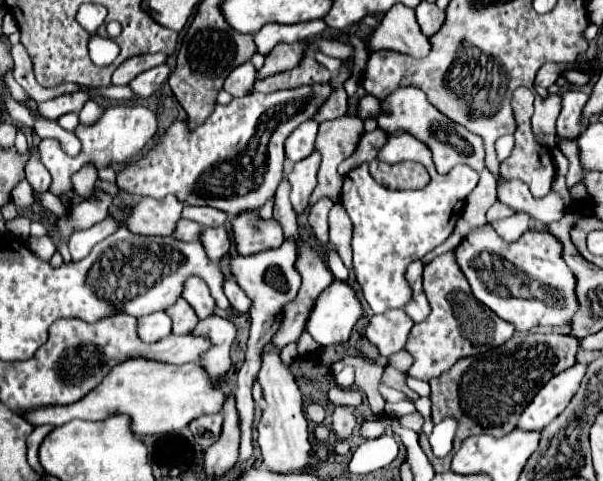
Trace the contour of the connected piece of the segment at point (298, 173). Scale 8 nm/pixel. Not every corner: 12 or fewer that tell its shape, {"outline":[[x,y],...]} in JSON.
{"outline":[[320,154],[294,164],[288,174],[296,214],[308,208]]}

